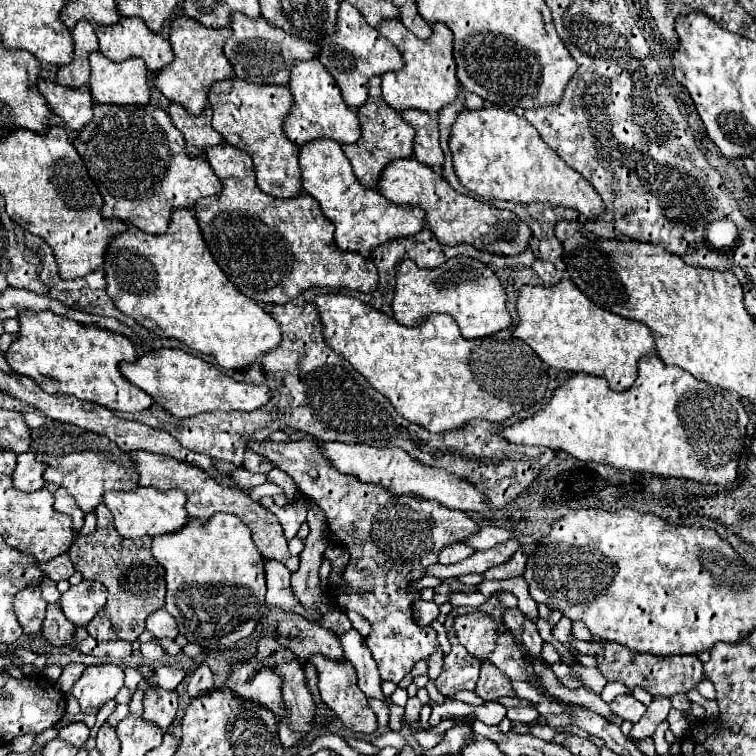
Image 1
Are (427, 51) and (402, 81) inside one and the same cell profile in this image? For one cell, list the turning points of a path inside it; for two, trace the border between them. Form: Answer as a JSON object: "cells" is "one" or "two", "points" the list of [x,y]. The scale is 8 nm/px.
{"cells":"one","points":[[428,73],[409,76]]}

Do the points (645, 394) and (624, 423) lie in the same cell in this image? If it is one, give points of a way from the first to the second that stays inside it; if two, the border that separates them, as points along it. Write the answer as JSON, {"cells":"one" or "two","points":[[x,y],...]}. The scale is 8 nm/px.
{"cells":"one","points":[[640,413],[625,427]]}

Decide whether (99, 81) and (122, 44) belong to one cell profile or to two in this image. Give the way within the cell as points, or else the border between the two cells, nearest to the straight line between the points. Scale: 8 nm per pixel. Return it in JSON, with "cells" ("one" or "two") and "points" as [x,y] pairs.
{"cells":"two","points":[[99,52],[115,62],[133,58],[143,59],[149,72]]}

